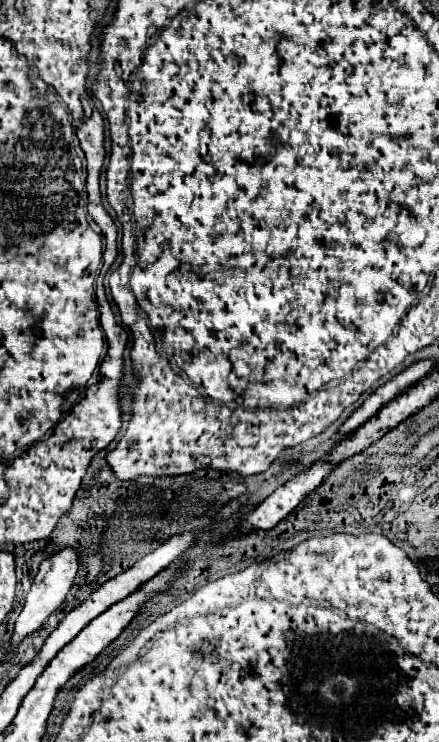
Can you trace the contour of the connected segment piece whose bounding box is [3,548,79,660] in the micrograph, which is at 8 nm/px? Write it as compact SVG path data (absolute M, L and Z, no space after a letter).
M63 548L61 552L49 556L47 560L41 562L41 568L39 568L39 572L37 572L37 576L35 576L35 582L33 582L33 586L31 586L31 590L29 590L29 594L27 594L27 598L25 598L23 610L21 610L17 622L15 622L15 636L13 636L13 640L11 640L11 648L9 648L9 652L5 652L3 660L7 660L9 654L19 646L19 642L21 642L27 634L31 634L31 632L35 632L37 628L41 628L43 622L47 620L47 616L49 616L51 612L55 612L55 610L65 602L65 596L69 594L69 590L71 590L71 586L73 586L73 580L75 580L77 570L79 570L79 552L77 552L75 548Z

